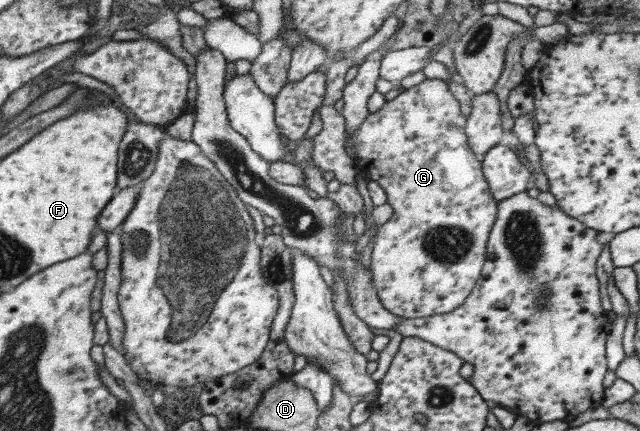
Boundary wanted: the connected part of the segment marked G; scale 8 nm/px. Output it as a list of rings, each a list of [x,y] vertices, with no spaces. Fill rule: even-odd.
[[[423,78],[419,84],[406,88],[393,99],[385,101],[379,110],[369,113],[361,121],[361,124],[356,126],[350,136],[352,150],[356,156],[354,167],[358,172],[366,174],[368,180],[377,181],[377,184],[385,192],[387,204],[391,206],[391,217],[376,227],[375,239],[371,249],[366,254],[366,260],[377,299],[387,312],[399,317],[399,319],[428,318],[455,310],[463,304],[467,295],[471,293],[479,277],[481,267],[483,267],[486,242],[490,228],[496,219],[497,205],[483,176],[480,160],[469,148],[467,135],[464,133],[465,123],[466,118],[459,111],[459,103],[447,89],[446,82],[441,79]]]

